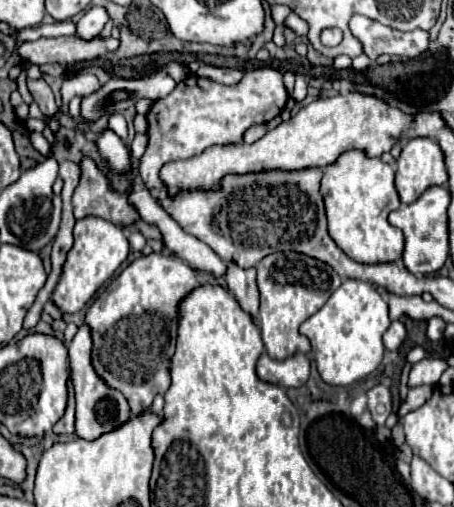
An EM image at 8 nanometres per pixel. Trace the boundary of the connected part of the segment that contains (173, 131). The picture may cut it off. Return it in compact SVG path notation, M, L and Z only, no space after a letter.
M270 67L246 71L238 85L222 85L196 75L186 77L176 89L156 101L148 113L148 149L140 159L140 177L150 189L158 189L158 169L166 161L186 159L202 153L212 145L242 143L248 127L264 123L280 115L288 101L282 73Z

